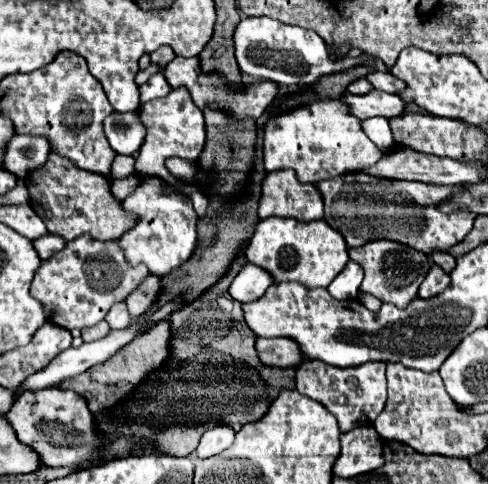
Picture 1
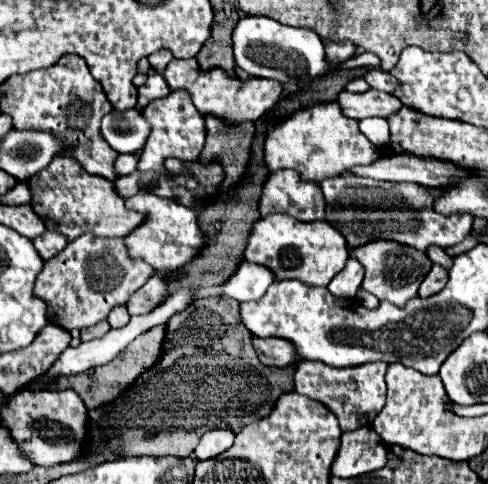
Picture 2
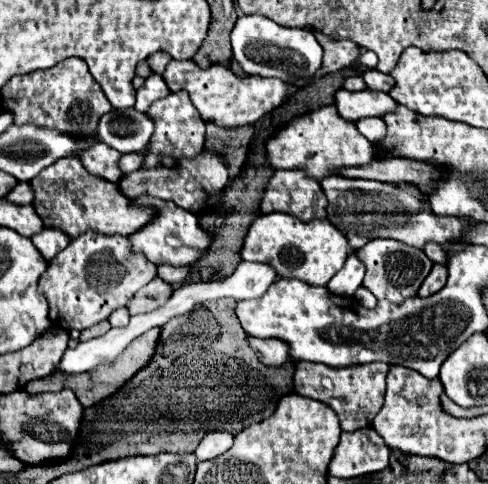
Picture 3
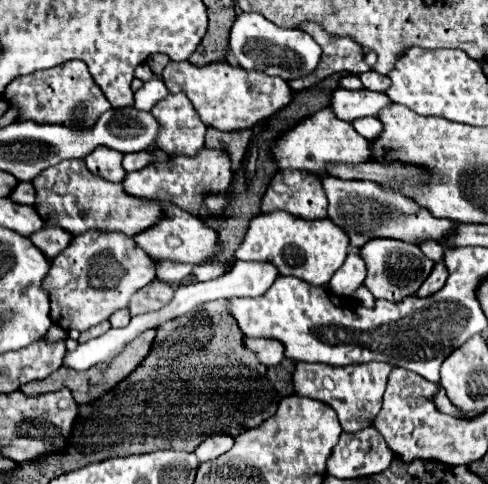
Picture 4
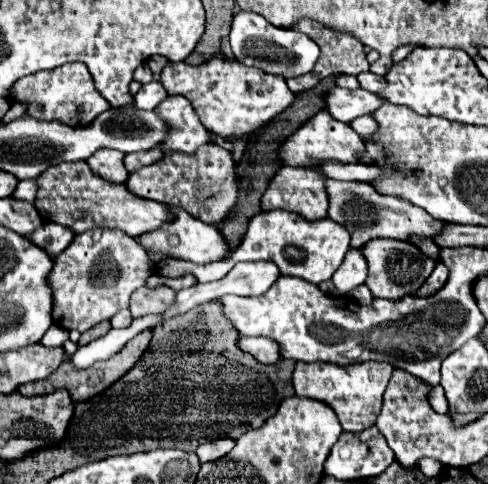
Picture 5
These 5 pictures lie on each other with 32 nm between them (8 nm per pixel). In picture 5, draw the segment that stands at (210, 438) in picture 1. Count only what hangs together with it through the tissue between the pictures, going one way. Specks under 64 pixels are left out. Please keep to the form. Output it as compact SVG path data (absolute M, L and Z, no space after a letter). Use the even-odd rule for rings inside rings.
M216 438L216 440L208 440L202 446L198 446L196 454L198 454L200 462L212 462L212 460L218 460L224 454L228 454L232 448L234 448L234 440Z

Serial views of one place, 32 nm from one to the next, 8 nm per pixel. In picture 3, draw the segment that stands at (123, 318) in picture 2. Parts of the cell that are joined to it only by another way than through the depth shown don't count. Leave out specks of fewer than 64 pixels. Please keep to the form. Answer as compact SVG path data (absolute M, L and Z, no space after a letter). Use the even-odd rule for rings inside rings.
M118 308L118 310L116 310L116 312L112 312L112 314L110 314L110 318L108 318L108 322L110 322L114 328L126 326L126 324L128 324L128 320L130 320L130 314L128 314L128 310L126 310L126 308Z

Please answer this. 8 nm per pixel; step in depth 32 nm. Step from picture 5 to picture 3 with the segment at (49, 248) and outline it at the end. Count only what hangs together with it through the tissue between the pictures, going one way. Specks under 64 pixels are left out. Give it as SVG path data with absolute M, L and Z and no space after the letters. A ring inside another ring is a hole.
M44 228L40 234L32 236L32 242L38 248L38 252L44 256L44 260L52 260L60 250L68 246L70 238L56 228Z

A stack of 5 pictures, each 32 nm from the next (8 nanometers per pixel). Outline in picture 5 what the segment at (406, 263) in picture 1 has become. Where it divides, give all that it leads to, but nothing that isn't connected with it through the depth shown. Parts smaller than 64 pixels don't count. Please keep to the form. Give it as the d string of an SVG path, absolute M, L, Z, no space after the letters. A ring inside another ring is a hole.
M370 240L368 244L364 244L362 254L368 262L368 278L364 284L370 288L374 298L386 300L400 300L404 296L416 294L416 290L424 284L424 280L436 266L436 260L426 258L412 242L402 240Z

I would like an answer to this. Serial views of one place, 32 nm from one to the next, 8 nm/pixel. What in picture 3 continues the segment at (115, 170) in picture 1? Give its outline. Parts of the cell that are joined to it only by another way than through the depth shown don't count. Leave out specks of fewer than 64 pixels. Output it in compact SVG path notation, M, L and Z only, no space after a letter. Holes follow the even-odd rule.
M126 154L126 156L120 158L120 170L122 170L122 174L138 170L140 164L142 164L142 154Z

